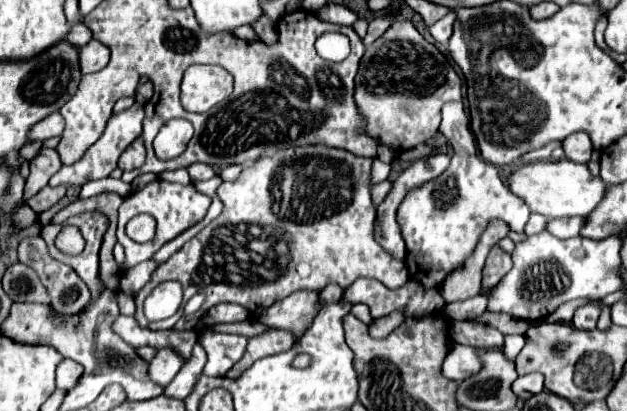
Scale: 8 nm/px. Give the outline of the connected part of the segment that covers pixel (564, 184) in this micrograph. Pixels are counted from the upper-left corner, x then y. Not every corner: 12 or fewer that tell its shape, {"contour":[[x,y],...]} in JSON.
{"contour":[[561,159],[519,167],[509,189],[531,213],[587,217],[607,185]]}

